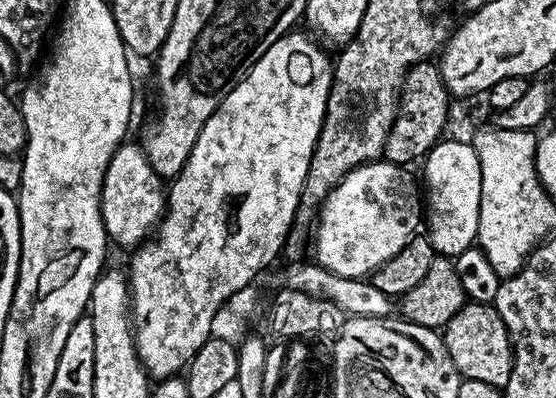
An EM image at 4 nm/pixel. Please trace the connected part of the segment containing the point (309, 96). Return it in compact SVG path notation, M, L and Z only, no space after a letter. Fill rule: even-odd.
M292 30L286 36L277 38L277 42L273 42L273 46L269 46L269 50L265 50L265 54L261 54L261 58L257 58L257 62L251 67L249 74L245 74L245 78L241 78L241 82L237 82L237 86L233 86L233 90L229 90L229 94L223 99L221 106L217 106L217 110L211 115L209 122L205 122L185 166L179 171L178 176L170 181L169 191L166 193L166 211L157 225L157 231L153 238L139 244L130 253L132 256L131 272L129 271L129 307L135 334L135 349L139 355L139 361L143 363L143 369L147 371L148 377L152 381L158 382L178 377L191 363L197 350L201 350L201 346L205 346L205 342L212 339L210 327L222 304L231 295L237 293L237 290L251 286L255 280L254 276L258 272L265 271L284 251L287 236L295 223L295 212L299 208L301 190L305 186L305 174L309 174L309 162L313 158L317 138L321 134L325 106L329 102L333 71L332 57L327 57L314 44L316 41L306 31L303 31L304 33L299 31Z

